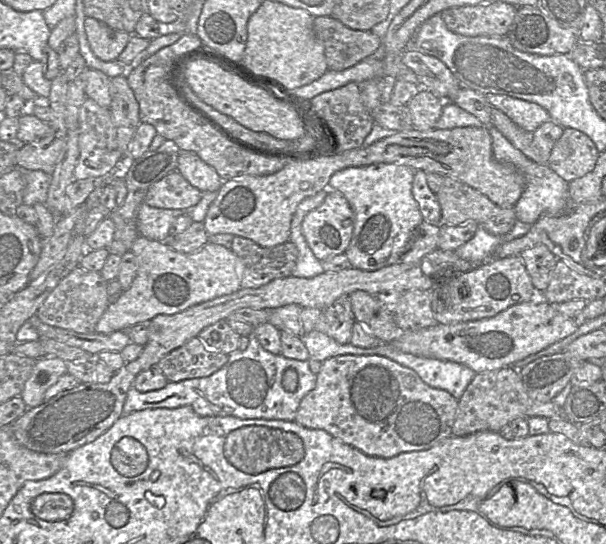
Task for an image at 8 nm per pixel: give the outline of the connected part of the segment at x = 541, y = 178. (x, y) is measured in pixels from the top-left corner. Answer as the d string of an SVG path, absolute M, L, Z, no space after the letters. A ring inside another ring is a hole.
M493 125L488 127L492 152L496 160L515 168L524 178L525 186L520 199L513 206L517 220L533 225L541 216L560 216L572 208L569 183L552 171L547 164L537 164L516 149Z

